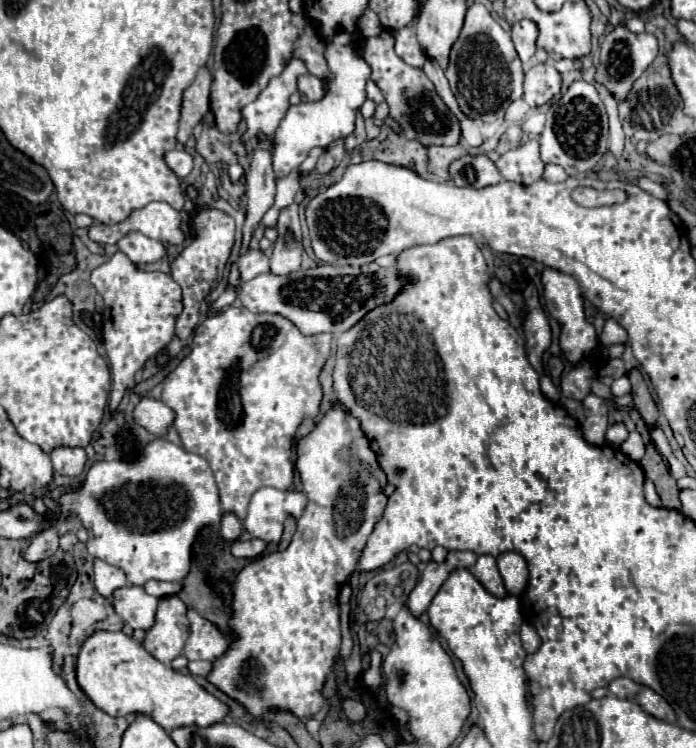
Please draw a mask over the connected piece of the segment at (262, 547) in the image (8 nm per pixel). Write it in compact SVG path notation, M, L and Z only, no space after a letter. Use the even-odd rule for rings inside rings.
M236 540L232 544L232 554L236 558L258 558L266 552L266 542L262 540Z

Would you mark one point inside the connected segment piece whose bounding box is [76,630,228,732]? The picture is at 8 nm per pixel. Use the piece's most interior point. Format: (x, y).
(120, 676)

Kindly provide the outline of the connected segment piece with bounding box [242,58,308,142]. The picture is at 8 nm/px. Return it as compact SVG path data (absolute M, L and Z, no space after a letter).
M292 58L284 72L276 80L270 80L268 88L258 96L258 100L242 108L242 116L248 120L244 142L256 140L262 134L276 132L290 108L288 98L298 92L298 78L304 74L308 74L304 60Z

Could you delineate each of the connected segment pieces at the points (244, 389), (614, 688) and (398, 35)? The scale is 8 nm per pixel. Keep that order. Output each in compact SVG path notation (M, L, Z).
M226 308L216 316L206 318L194 334L194 340L190 344L190 354L178 364L178 368L174 368L166 378L164 378L164 390L162 390L162 402L168 404L174 412L176 412L176 420L174 420L174 428L180 434L182 446L188 452L194 452L198 456L202 456L206 462L210 462L210 468L214 472L216 484L220 494L220 502L222 502L222 512L234 512L240 520L246 518L248 512L248 502L252 498L252 494L258 488L264 486L274 486L274 488L282 488L288 490L294 484L294 462L292 462L292 448L296 442L296 430L302 424L304 418L316 418L320 414L320 404L322 404L322 386L320 386L320 372L322 366L330 354L330 346L332 346L332 336L330 334L314 334L314 336L304 336L288 318L280 316L280 314L252 314L246 308Z
M624 676L612 680L608 688L610 688L612 694L616 694L616 696L620 696L620 698L636 698L636 694L640 692L640 684L636 684L636 682L630 680L630 678L624 678Z
M414 26L400 28L400 32L394 32L394 38L396 38L396 44L394 44L396 54L398 54L406 64L416 66L416 68L422 68L424 62L426 62L426 56L424 56L424 50L420 48L420 44L418 44L418 40L416 40Z

